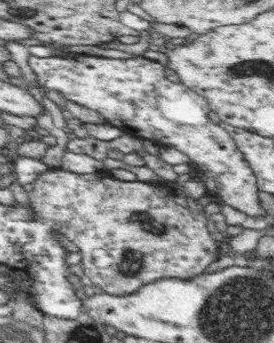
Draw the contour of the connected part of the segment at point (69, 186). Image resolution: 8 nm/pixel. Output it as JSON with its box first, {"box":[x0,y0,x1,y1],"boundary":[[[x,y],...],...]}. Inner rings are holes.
{"box":[29,168,221,296],"boundary":[[[61,168],[49,169],[34,181],[35,188],[29,193],[29,204],[38,216],[53,225],[53,230],[65,235],[81,255],[80,265],[84,274],[91,280],[98,292],[125,296],[135,292],[144,284],[165,278],[189,279],[203,273],[205,268],[221,256],[220,248],[215,246],[207,221],[210,214],[219,214],[221,206],[211,201],[204,211],[193,212],[188,207],[177,204],[173,196],[176,192],[161,184],[120,182],[107,171],[93,174],[77,174]],[[197,240],[205,240],[205,250],[197,250]]]}

